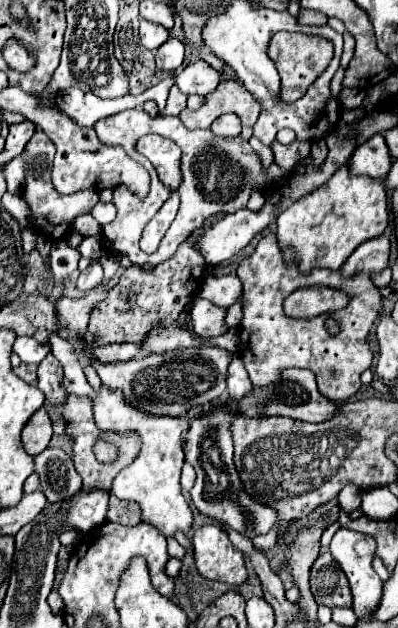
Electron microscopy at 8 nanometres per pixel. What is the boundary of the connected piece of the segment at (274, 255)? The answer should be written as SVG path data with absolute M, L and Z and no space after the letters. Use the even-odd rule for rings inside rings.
M272 232L258 242L252 256L244 258L238 264L236 274L244 284L244 320L238 326L238 354L244 360L252 384L256 388L272 386L280 382L282 370L306 368L316 374L318 390L328 400L348 402L362 386L360 374L372 364L372 352L366 338L372 324L382 314L382 296L374 282L368 280L364 274L358 274L354 278L342 278L340 272L334 270L314 270L314 274L310 276L298 274L294 266L286 266L282 262L276 234ZM302 286L334 286L350 294L350 302L346 308L332 314L322 314L314 320L290 320L282 312L282 302ZM328 318L334 318L334 322L338 324L338 334L334 336L326 328Z

